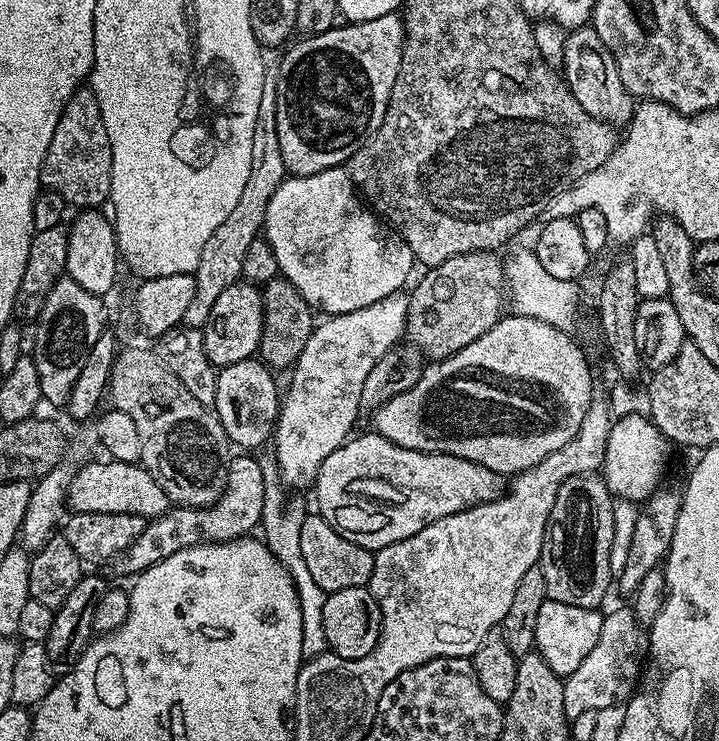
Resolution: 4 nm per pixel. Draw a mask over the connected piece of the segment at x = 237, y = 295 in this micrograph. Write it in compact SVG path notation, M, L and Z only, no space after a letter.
M247 282L226 286L226 290L222 290L222 295L218 297L218 302L214 302L214 310L210 310L210 318L202 329L204 352L218 370L234 362L253 359L260 346L263 325L263 291L257 285Z

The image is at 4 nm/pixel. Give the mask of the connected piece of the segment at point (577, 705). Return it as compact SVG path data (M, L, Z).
M631 607L616 608L605 615L602 622L602 634L598 634L598 643L590 654L586 654L574 674L563 677L564 693L562 706L569 721L578 718L583 712L606 710L606 706L624 704L638 687L642 676L642 665L646 660L646 632L641 621Z

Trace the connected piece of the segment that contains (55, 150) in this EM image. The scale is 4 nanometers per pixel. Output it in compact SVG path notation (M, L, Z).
M81 86L66 102L62 118L58 118L50 150L40 171L40 182L47 191L62 194L64 201L73 209L96 210L109 203L111 181L112 151L102 122L102 110L98 110L98 98L91 87Z

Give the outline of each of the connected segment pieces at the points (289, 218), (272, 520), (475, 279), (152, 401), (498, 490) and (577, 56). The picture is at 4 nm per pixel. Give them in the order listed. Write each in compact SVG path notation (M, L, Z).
M344 166L309 176L289 175L285 178L278 190L274 190L274 196L268 203L262 236L273 248L279 275L289 280L313 309L320 311L321 308L324 314L361 310L401 291L414 265L410 246L406 246L399 234L362 203Z
M275 463L264 464L264 481L266 482L266 494L259 523L262 532L264 528L262 539L274 554L274 558L278 558L278 562L282 562L282 566L290 574L296 587L298 602L302 606L302 654L306 658L321 656L323 652L328 651L326 630L322 627L322 606L326 594L322 590L322 586L318 586L318 582L314 582L314 577L310 575L310 569L306 567L306 561L302 558L302 546L298 542L298 534L302 530L305 513L303 511L284 512L284 491L286 488L281 483L281 475Z
M495 251L467 252L427 269L408 297L404 336L429 361L445 360L497 324L506 312L506 264Z
M128 348L117 355L113 362L111 380L107 391L111 403L134 421L138 426L138 439L142 441L140 464L142 467L164 485L164 493L173 505L182 508L211 508L221 498L228 481L228 465L230 463L230 441L222 422L216 417L212 408L202 406L182 382L167 368L149 348Z
M374 430L368 432L368 434L351 437L342 446L334 450L332 454L326 456L324 462L319 466L319 472L317 472L315 482L312 486L312 492L314 492L318 506L318 508L316 508L317 513L326 518L326 522L334 525L342 534L342 538L347 538L350 542L356 542L364 549L377 552L388 545L393 545L394 542L401 541L403 538L413 537L419 530L425 529L428 525L432 525L439 518L448 517L450 514L454 513L460 513L462 509L473 508L473 506L480 505L482 502L496 500L496 497L501 495L505 489L505 477L487 469L486 466L481 466L476 462L470 462L469 459L458 458L457 455L446 455L441 452L424 452L410 450L408 447L398 447L396 444L390 442L384 435L378 435Z
M591 26L571 29L565 35L562 79L574 98L578 98L578 106L602 122L624 126L636 111L637 101L628 93L626 86L622 86L622 74L618 74L618 66L610 50L606 50L606 42L598 38L596 29Z

